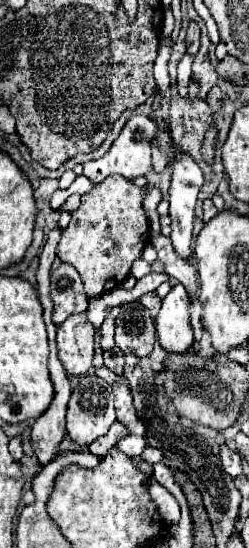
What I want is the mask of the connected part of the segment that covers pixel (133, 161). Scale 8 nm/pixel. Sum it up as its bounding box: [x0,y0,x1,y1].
[84,115,158,183]

